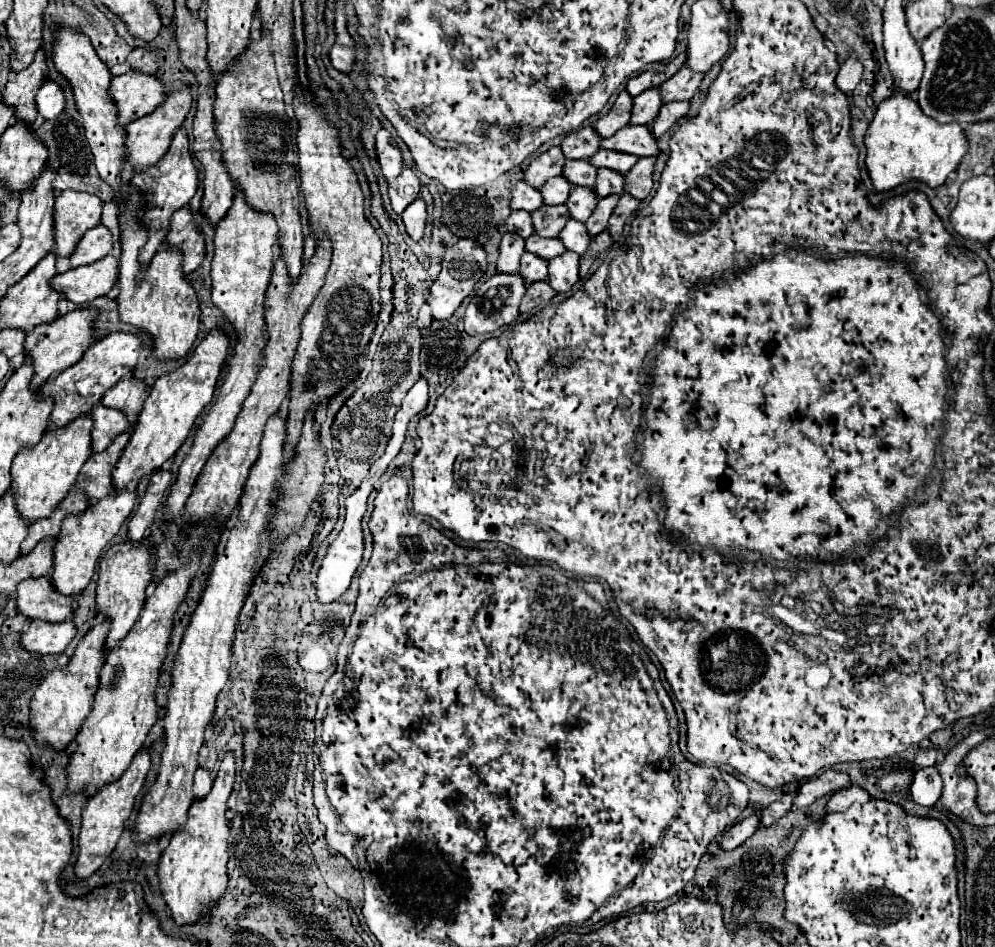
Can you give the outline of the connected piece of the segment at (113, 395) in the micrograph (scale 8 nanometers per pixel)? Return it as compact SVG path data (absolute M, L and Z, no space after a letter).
M121 378L111 390L105 392L105 396L101 398L101 404L107 406L107 408L115 408L115 410L121 410L127 420L129 420L129 428L131 430L143 410L143 402L147 398L147 392L145 392L145 384L139 382L137 378Z

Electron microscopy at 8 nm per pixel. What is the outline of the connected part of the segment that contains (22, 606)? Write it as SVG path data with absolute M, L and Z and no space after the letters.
M49 576L29 578L17 586L17 612L29 620L65 622L73 620L73 598L59 596L51 590Z

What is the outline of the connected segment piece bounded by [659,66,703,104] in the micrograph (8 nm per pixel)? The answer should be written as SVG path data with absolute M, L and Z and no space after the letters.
M683 66L677 74L673 74L669 80L665 80L665 82L659 86L663 104L689 100L689 98L697 92L697 88L699 88L699 84L701 84L701 78L703 78L703 74L691 74L691 70L687 70L687 68Z

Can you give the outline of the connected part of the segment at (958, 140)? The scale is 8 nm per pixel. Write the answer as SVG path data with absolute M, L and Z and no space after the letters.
M893 94L879 104L875 118L865 132L865 146L865 166L875 192L893 190L909 180L939 188L945 184L947 176L957 170L969 148L967 136L959 124L939 124L927 118L919 110L919 104L913 98L903 98L903 94Z

